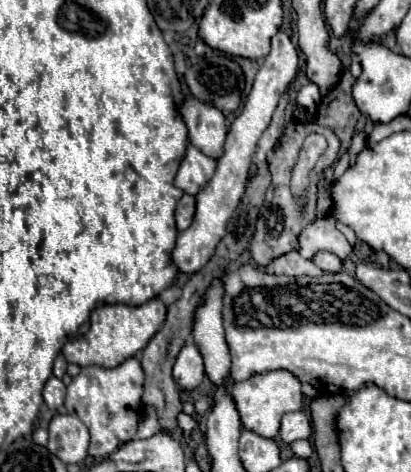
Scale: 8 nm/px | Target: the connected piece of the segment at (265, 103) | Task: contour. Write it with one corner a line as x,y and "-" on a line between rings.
276,33
272,37
272,51
268,53
262,67
258,69
252,91
246,97
244,109
234,119
232,131
228,131
228,137
226,137
226,143
224,143
224,155
218,159
216,173
214,173
212,181
200,191
200,195
196,195
194,221
176,239
176,247
172,251
172,263
176,265
176,269
180,273
192,275
192,273
200,271
210,261
210,257
214,255
216,245
224,237
226,223
232,217
232,211
236,209
236,203
240,203
240,195
244,193
244,183
248,179
252,155
256,153
256,143
258,143
260,135
264,133
264,129
268,127
280,95
288,89
288,85
296,77
296,71
298,71
298,53
296,53
290,37
284,35
284,33

